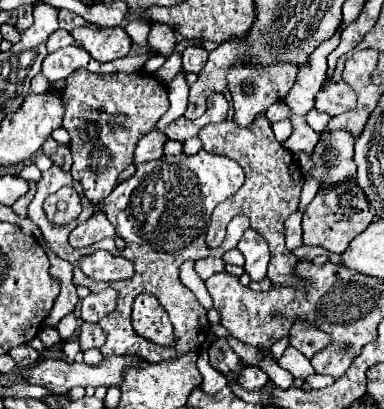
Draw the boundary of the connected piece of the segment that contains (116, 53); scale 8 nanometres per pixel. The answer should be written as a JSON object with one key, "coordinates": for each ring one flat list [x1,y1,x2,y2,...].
{"coordinates":[[77,27,73,33,77,43,95,59,95,61,113,61,125,57,131,49,131,37,123,27]]}

